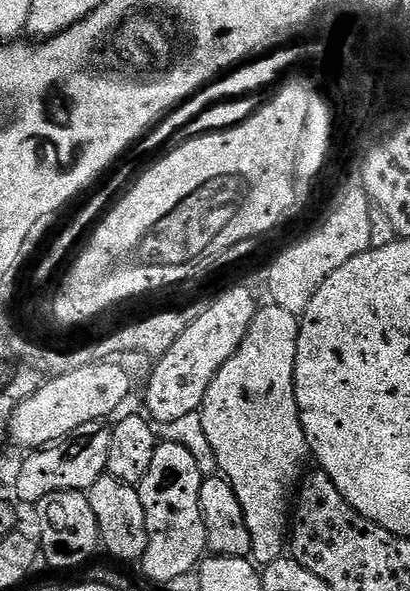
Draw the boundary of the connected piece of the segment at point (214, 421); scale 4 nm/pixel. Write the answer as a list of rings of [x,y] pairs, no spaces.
[[[272,305],[262,306],[243,337],[243,345],[239,345],[239,349],[227,361],[227,365],[223,365],[223,369],[217,371],[217,376],[211,381],[211,385],[201,402],[200,412],[203,430],[207,435],[207,440],[211,443],[211,449],[214,450],[215,457],[218,459],[220,474],[229,480],[229,483],[235,489],[235,497],[239,497],[239,505],[243,505],[243,517],[247,520],[247,529],[251,533],[251,549],[253,550],[251,559],[257,565],[270,563],[286,554],[287,536],[291,531],[291,500],[294,498],[303,478],[303,472],[306,470],[305,459],[307,460],[309,455],[309,446],[305,440],[303,425],[297,408],[297,398],[295,397],[295,357],[297,356],[297,338],[300,332],[301,325],[298,316],[287,313],[287,309],[279,309]]]

